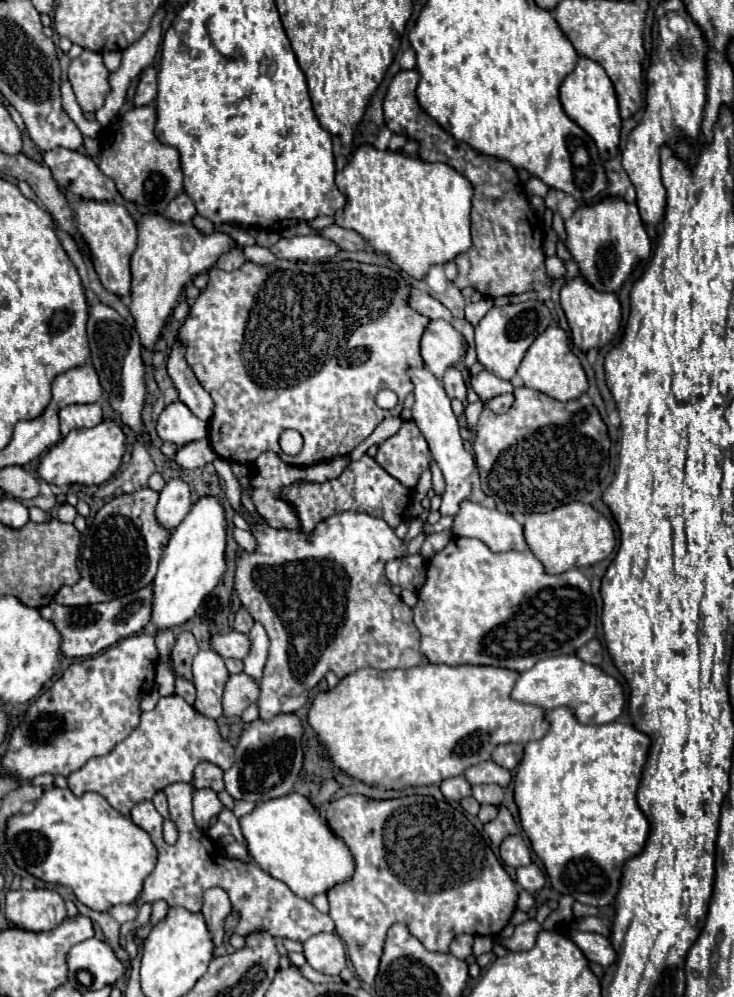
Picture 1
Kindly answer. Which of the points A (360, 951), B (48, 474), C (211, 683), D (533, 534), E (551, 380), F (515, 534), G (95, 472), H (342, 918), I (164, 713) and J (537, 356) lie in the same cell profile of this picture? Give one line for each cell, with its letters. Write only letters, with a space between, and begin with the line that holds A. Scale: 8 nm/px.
A H
B G
C
D
E J
F
I

